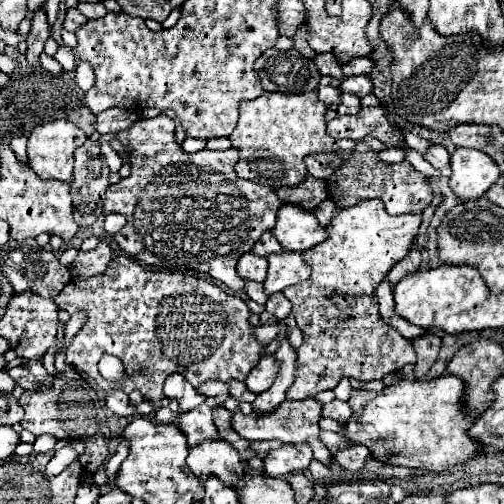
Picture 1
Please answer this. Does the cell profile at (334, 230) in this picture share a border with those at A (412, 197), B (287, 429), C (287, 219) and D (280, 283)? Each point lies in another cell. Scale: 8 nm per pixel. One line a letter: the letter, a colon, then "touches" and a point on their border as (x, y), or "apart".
A: touches (382, 204)
B: touches (300, 399)
C: touches (319, 242)
D: touches (303, 280)

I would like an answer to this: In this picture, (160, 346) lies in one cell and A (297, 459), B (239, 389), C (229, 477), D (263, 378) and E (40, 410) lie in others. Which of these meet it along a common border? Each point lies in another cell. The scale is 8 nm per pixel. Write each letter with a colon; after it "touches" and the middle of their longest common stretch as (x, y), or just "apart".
A: apart
B: touches (236, 379)
C: apart
D: touches (252, 368)
E: touches (74, 366)

